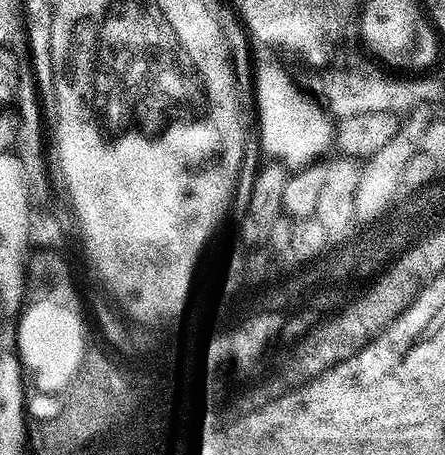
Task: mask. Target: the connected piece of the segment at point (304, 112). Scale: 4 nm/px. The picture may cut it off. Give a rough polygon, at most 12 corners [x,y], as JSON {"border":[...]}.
{"border":[[256,65],[261,148],[300,170],[334,147],[334,121],[285,76]]}

